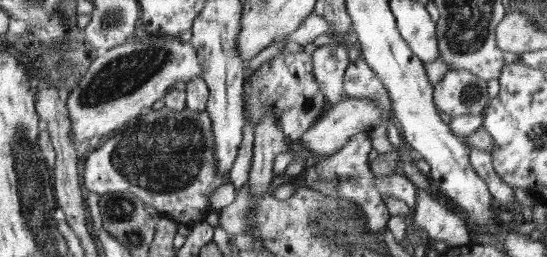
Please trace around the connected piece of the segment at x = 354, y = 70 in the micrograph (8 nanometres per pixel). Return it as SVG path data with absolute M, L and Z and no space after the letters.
M362 57L356 62L349 63L344 76L343 95L345 99L370 99L376 103L376 107L382 107L390 113L390 118L394 118L388 90Z

